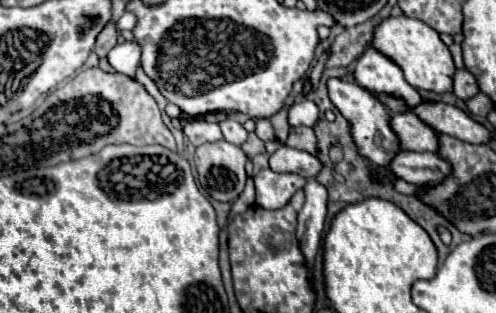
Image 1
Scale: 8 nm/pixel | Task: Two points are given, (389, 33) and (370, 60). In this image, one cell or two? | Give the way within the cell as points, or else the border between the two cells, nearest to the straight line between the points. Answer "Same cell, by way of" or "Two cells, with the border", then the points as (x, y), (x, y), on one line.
Two cells, with the border (370, 46), (391, 59), (395, 65), (398, 65), (401, 71), (403, 71), (407, 83), (419, 90)

